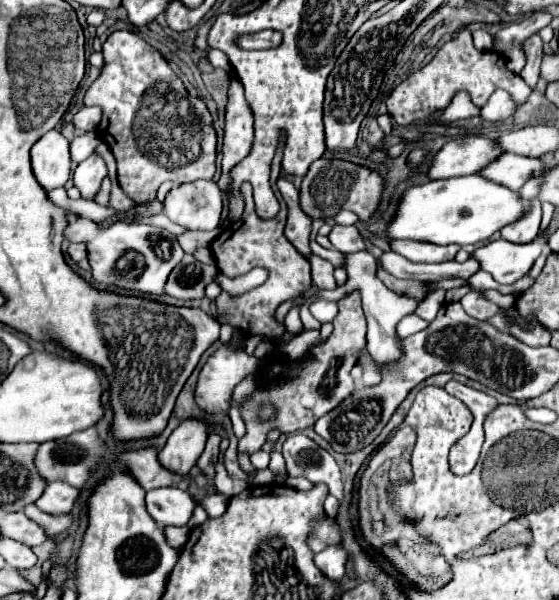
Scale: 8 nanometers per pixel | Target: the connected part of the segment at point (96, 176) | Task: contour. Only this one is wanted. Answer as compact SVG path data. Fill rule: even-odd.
M91 154L85 162L81 162L73 172L75 186L79 188L79 192L85 200L95 200L105 176L107 176L107 166L95 154Z

